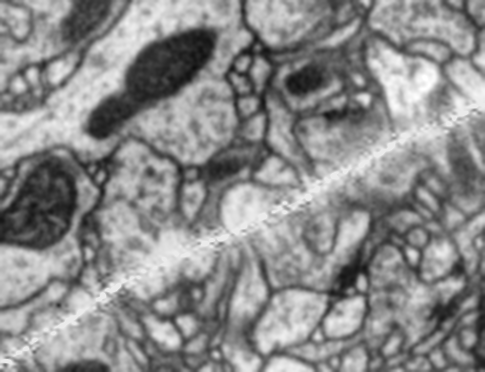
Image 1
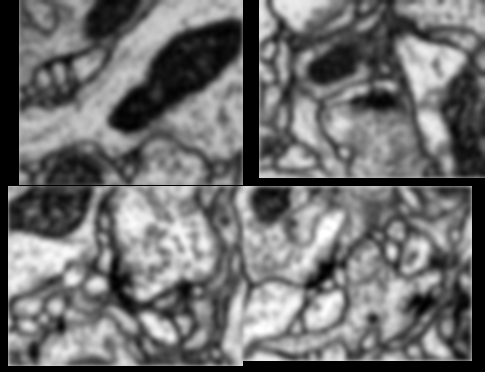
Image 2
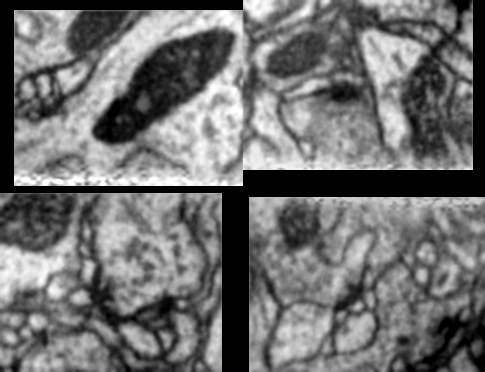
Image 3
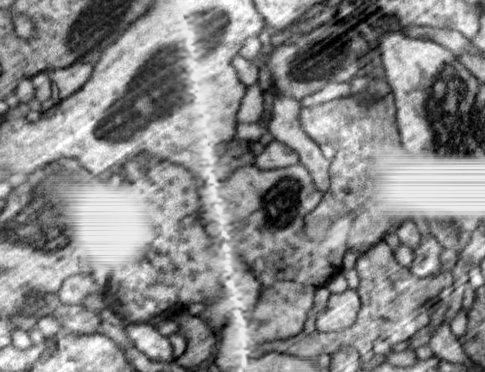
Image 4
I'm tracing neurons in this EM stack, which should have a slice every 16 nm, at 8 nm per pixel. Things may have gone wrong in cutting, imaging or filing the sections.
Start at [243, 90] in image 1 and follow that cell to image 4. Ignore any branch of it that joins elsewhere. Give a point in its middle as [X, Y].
[248, 72]

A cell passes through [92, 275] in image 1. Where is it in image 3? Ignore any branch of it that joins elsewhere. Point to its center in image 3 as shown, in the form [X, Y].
[90, 267]

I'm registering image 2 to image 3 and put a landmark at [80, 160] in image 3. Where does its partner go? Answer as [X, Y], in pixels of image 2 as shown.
[95, 147]

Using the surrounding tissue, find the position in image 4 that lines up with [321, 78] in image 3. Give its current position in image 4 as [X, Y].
[342, 83]

